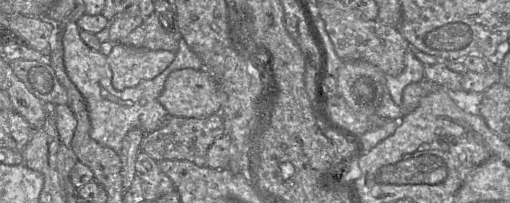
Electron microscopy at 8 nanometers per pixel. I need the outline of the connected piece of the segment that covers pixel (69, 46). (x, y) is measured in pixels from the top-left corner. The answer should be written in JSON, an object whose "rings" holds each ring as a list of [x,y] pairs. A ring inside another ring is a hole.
{"rings":[[[68,22],[60,27],[63,45],[63,61],[66,73],[86,101],[90,119],[90,135],[98,143],[119,153],[125,135],[132,129],[138,128],[145,135],[158,129],[160,121],[168,114],[158,98],[162,93],[168,76],[186,68],[201,70],[201,59],[189,48],[182,37],[174,61],[157,77],[143,81],[137,86],[116,90],[112,85],[112,71],[107,62],[107,56],[87,46],[80,38],[77,23]]]}

